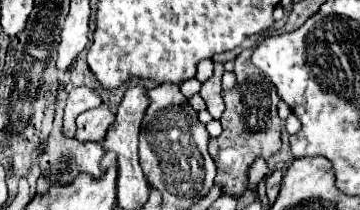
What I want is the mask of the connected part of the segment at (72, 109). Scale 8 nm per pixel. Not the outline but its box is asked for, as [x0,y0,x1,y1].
[64,87,102,137]

